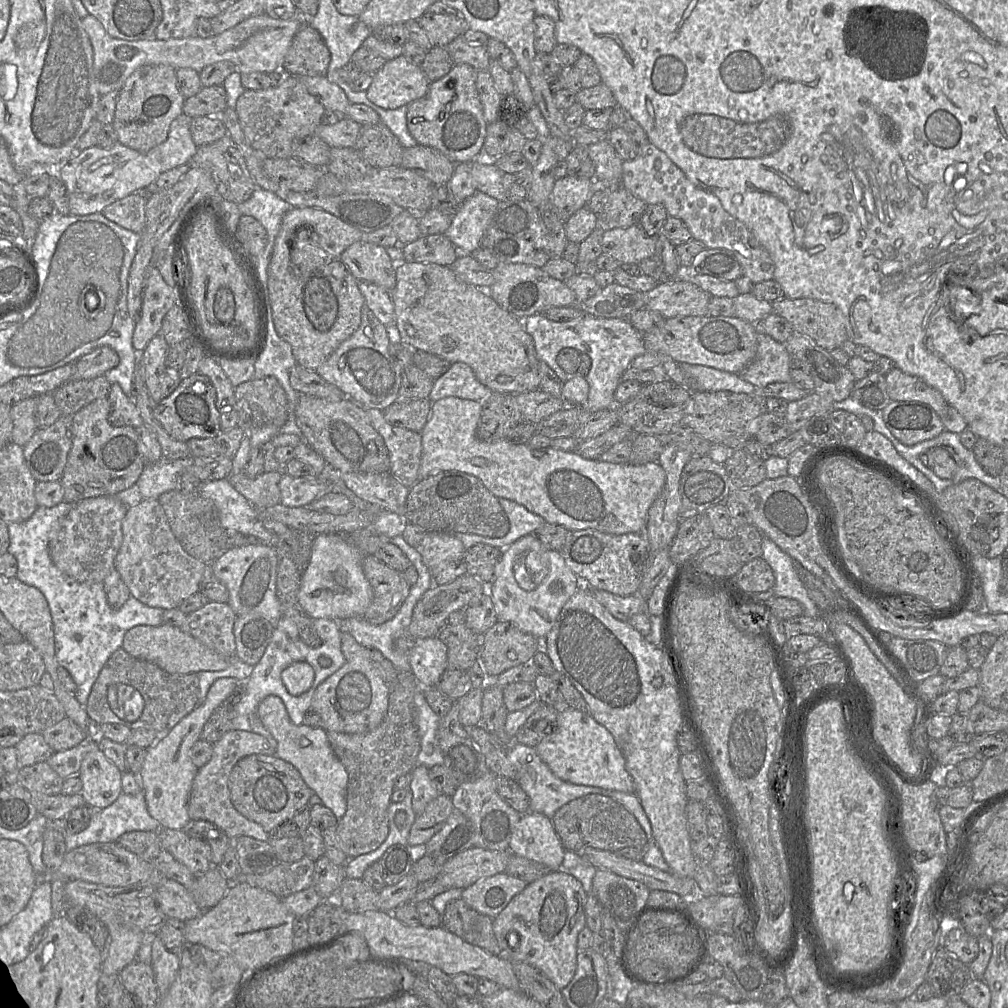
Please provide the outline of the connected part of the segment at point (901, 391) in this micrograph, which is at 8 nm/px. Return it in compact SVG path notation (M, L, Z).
M895 367L886 375L887 392L892 401L918 401L929 405L941 418L952 407L942 394L922 379Z

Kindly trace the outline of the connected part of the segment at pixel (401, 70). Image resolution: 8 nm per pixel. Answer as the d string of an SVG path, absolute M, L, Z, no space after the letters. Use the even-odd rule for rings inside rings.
M400 55L387 61L373 75L366 93L374 105L394 110L422 98L430 83L421 66Z

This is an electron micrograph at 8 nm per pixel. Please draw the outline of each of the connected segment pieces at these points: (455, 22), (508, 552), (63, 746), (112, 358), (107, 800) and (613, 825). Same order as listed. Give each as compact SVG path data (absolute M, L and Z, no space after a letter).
M426 12L418 22L434 46L446 47L467 29L466 22L460 15Z
M529 534L502 551L494 569L494 579L486 586L498 621L510 622L521 631L543 640L563 606L582 584L567 566L560 551L545 548L534 534Z
M67 717L41 734L53 752L69 750L80 745L89 737L85 730Z
M109 346L97 347L83 355L75 362L73 380L93 379L102 376L106 371L116 367L119 356Z
M98 738L95 739L95 747L85 755L79 777L82 782L81 796L92 810L102 810L110 806L122 792L121 771L115 767L98 747Z
M587 794L569 801L555 812L552 822L567 851L596 848L615 852L625 847L643 847L647 844L646 834L635 816L621 803L602 794Z

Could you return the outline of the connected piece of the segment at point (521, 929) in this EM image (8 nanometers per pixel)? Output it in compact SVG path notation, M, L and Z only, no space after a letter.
M565 870L551 871L528 883L516 894L508 905L493 919L493 932L502 955L510 961L528 963L539 969L558 990L565 988L572 980L577 967L577 937L586 926L584 905L588 894L581 883Z

